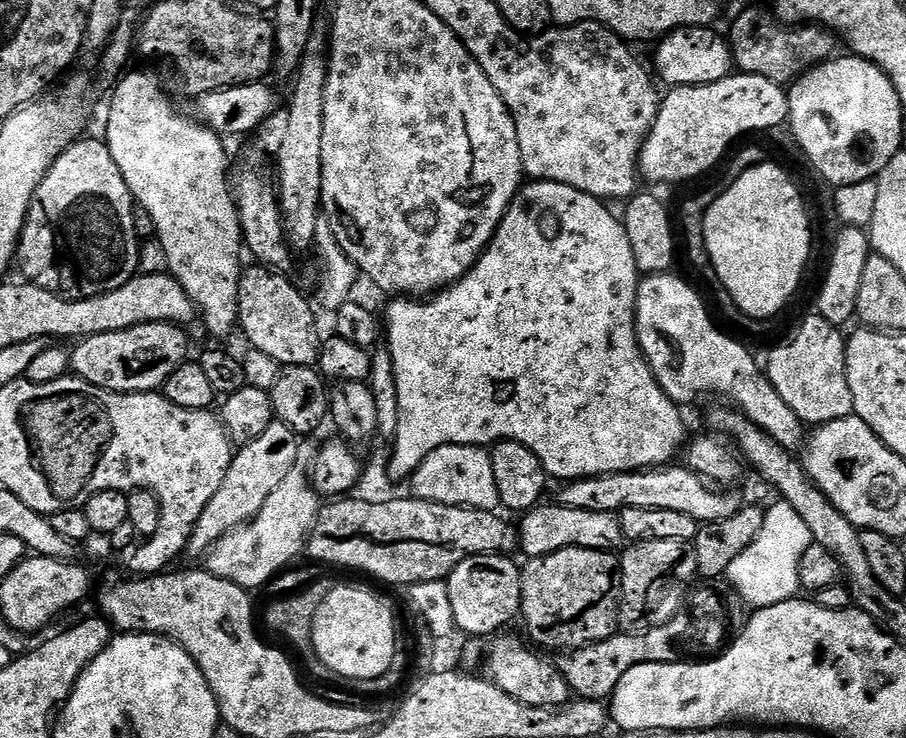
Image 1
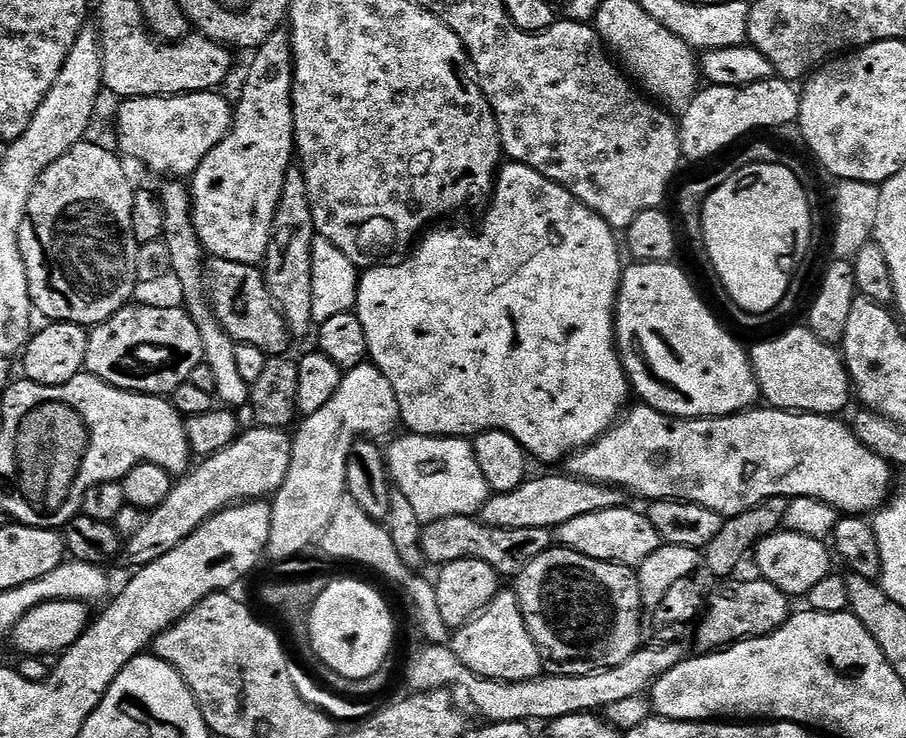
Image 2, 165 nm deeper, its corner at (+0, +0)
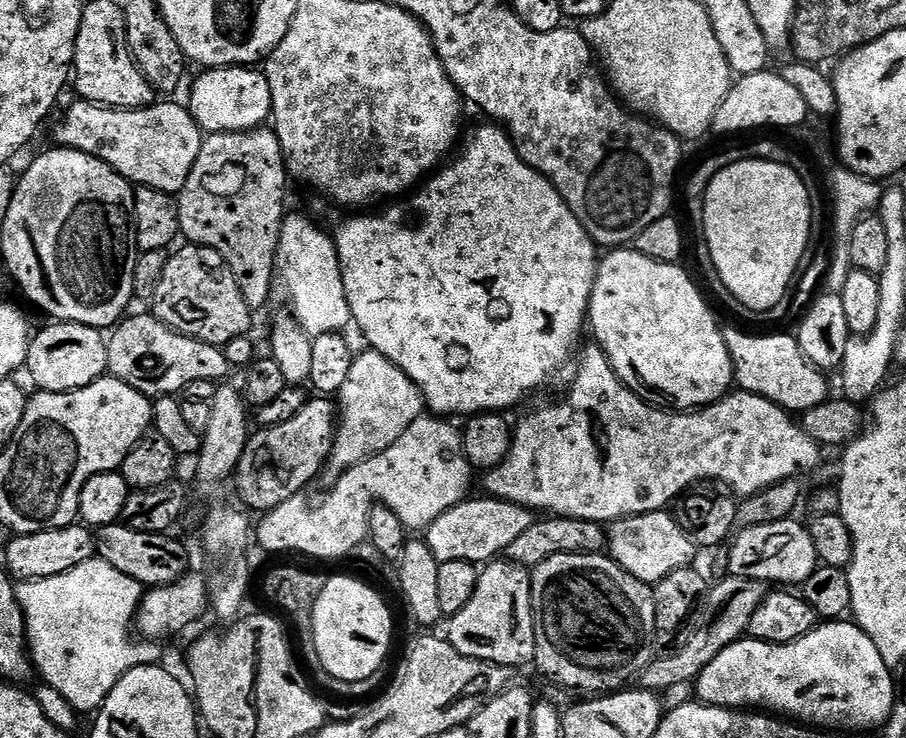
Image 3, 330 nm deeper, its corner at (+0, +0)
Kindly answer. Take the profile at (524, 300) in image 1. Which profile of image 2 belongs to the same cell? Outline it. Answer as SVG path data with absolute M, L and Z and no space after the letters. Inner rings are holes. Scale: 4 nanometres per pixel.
M508 162L497 171L486 211L488 213L484 216L480 232L459 232L456 228L436 226L425 231L410 254L399 262L385 262L361 271L354 311L358 322L362 322L362 330L366 330L371 363L380 369L390 386L394 386L400 420L408 427L405 429L409 433L417 436L475 438L481 432L502 430L513 436L529 457L536 459L537 456L544 464L552 464L560 459L563 461L569 454L587 448L611 430L629 403L628 376L624 373L624 364L616 350L616 295L620 292L622 248L616 245L617 233L601 216L575 200L560 184L547 180L525 164Z

